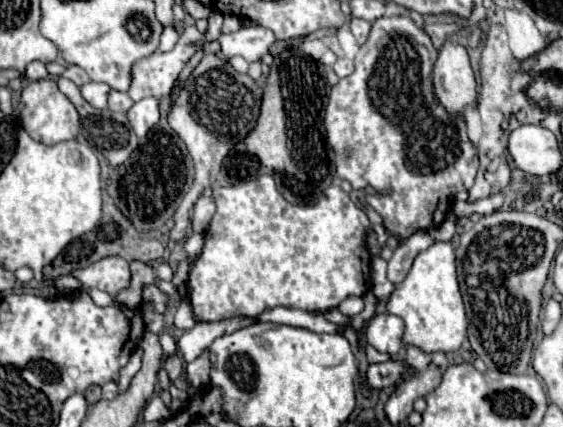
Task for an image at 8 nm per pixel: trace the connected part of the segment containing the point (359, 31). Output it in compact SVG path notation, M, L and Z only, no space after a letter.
M359 18L351 20L351 32L353 32L357 44L363 44L367 40L369 30L371 30L371 24L367 20L359 20Z

